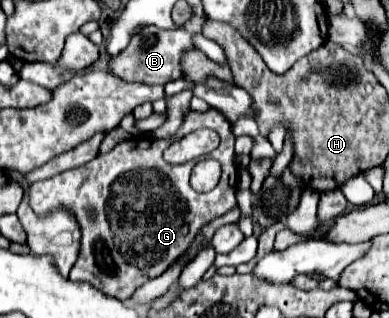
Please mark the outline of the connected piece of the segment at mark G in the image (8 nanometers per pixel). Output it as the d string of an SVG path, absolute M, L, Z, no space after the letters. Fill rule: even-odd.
M213 109L207 113L191 111L179 133L171 139L129 139L115 145L113 151L97 155L83 167L33 183L31 207L39 217L45 217L55 209L65 209L75 215L79 223L81 251L71 269L71 281L91 283L105 295L127 301L137 287L167 271L187 251L193 237L207 221L221 217L237 205L235 191L239 171L235 167L233 143L235 135L223 113ZM197 129L213 129L221 137L221 145L211 151L211 157L221 163L223 175L217 189L211 189L209 193L197 193L189 185L189 175L197 161L169 165L163 159L163 151L173 141L179 141L181 135L189 135ZM89 205L97 207L95 221L87 217Z

